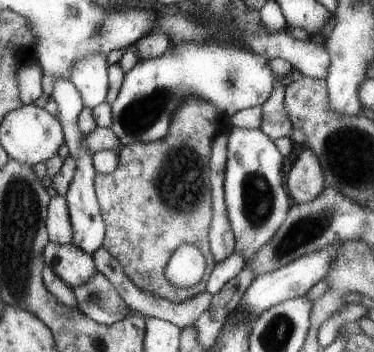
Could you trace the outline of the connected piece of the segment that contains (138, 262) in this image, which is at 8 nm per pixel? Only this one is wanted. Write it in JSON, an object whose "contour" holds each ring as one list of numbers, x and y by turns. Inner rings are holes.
{"contour":[[188,96,176,108,164,138,121,148,119,167,114,172,95,176,95,192,106,224,102,247,120,262,140,290,152,292,152,296,160,296,172,304,182,304,206,291,216,264,208,236,214,216,210,158,220,120,220,112,208,100],[182,243,196,245,206,260,203,279,190,288,178,288,164,276,170,256]]}

